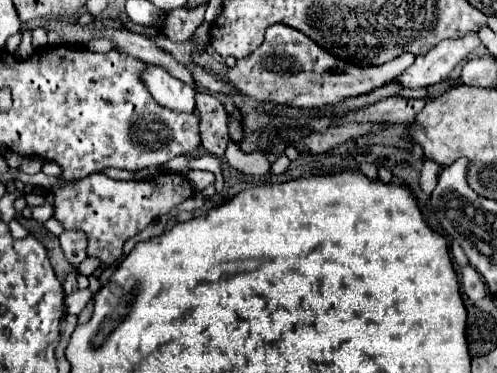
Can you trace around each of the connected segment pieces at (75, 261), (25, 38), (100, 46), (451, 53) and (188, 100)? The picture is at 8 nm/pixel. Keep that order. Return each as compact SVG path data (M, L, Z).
M67 230L59 236L59 242L61 242L61 248L63 248L63 254L65 258L73 264L73 266L79 266L85 258L87 258L87 238L83 232L77 232L77 230Z
M23 30L21 32L21 42L19 42L19 48L15 52L17 58L29 58L33 54L33 46L31 46L31 30Z
M93 38L85 44L85 50L89 50L89 52L107 52L107 50L111 50L111 42L109 42L109 38Z
M467 34L465 38L457 40L445 40L425 56L417 56L417 60L395 80L401 88L423 88L439 84L479 44L481 40L477 34Z
M145 64L141 72L141 82L149 94L169 110L189 112L195 110L195 90L185 82L173 78L165 68L155 64Z

